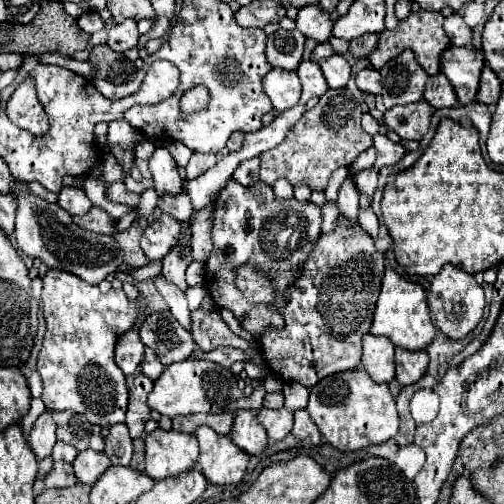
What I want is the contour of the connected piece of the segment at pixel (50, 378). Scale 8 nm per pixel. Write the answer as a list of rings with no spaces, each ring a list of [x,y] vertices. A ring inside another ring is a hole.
[[[49,269],[43,277],[43,295],[41,303],[45,307],[45,321],[47,321],[47,333],[43,341],[43,349],[39,353],[37,371],[43,377],[43,403],[51,411],[75,411],[83,413],[89,423],[95,423],[99,427],[111,427],[115,423],[125,421],[127,411],[127,385],[123,371],[115,365],[113,349],[115,341],[121,333],[131,329],[137,317],[135,305],[131,305],[123,291],[111,289],[109,293],[101,293],[97,285],[87,285],[83,279],[75,277],[73,273],[61,271],[61,269]]]

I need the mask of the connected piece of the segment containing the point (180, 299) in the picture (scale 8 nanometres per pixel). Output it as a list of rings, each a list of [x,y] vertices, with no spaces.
[[[161,275],[155,277],[155,287],[161,293],[161,297],[165,299],[165,303],[169,305],[169,311],[173,313],[173,317],[185,327],[189,329],[191,319],[189,319],[189,307],[187,307],[187,299],[185,293],[181,291],[176,285],[163,279]]]

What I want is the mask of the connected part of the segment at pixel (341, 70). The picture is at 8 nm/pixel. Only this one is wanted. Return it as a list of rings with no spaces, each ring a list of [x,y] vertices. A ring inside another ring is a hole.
[[[331,55],[327,59],[321,59],[319,67],[321,67],[321,71],[323,71],[331,89],[345,87],[349,77],[351,77],[351,67],[341,55]]]

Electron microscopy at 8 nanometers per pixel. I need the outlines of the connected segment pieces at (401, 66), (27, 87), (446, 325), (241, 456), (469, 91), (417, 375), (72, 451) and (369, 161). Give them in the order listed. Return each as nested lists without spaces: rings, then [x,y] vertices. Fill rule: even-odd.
[[[405,51],[395,61],[389,61],[381,67],[381,97],[383,105],[395,107],[395,105],[407,105],[415,103],[423,97],[423,89],[429,75],[419,67],[419,63],[413,57],[413,51]]]
[[[27,77],[17,85],[11,99],[7,101],[7,115],[15,125],[36,136],[47,133],[49,120],[43,105],[37,99],[33,77]]]
[[[445,265],[431,281],[431,291],[429,291],[429,309],[431,315],[437,323],[437,327],[451,339],[463,339],[467,337],[477,323],[483,317],[483,307],[485,307],[485,295],[483,287],[475,281],[473,275],[463,273],[455,265]]]
[[[199,427],[195,437],[201,447],[197,463],[207,481],[217,485],[237,485],[245,475],[249,455],[243,453],[227,435],[215,433],[211,427]]]
[[[447,47],[441,55],[441,73],[453,85],[461,105],[473,103],[479,89],[479,75],[485,65],[483,55],[473,47]]]
[[[397,347],[395,349],[395,365],[397,365],[397,375],[395,379],[399,385],[411,385],[419,381],[429,365],[429,355],[427,351],[407,351]]]
[[[57,443],[55,447],[53,447],[53,459],[55,461],[65,461],[65,463],[73,463],[73,459],[77,457],[77,449],[73,447],[73,445],[69,445],[69,443]]]
[[[369,147],[367,151],[363,151],[357,159],[355,159],[355,165],[351,165],[349,169],[351,169],[351,175],[355,175],[357,171],[361,171],[361,169],[369,169],[373,163],[375,163],[375,149],[373,147]]]

